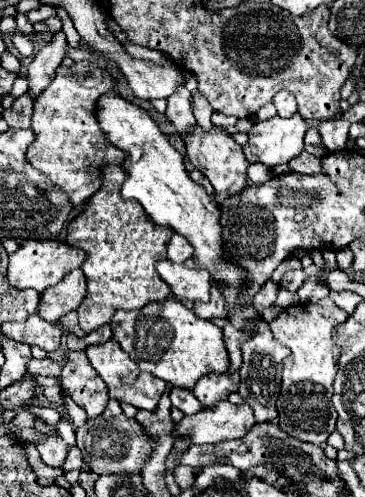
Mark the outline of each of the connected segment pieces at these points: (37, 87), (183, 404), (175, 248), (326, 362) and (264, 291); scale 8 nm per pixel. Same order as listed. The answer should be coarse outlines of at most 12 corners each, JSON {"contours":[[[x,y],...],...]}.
{"contours":[[[60,31],[28,65],[28,97],[38,99],[50,85],[64,55]],[[170,389],[172,407],[186,415],[202,409],[192,391]],[[172,235],[168,259],[184,263],[192,255],[192,247],[182,235]],[[334,301],[298,303],[272,323],[284,359],[278,425],[320,445],[336,429]],[[272,279],[254,295],[258,311],[276,301],[278,285]]]}

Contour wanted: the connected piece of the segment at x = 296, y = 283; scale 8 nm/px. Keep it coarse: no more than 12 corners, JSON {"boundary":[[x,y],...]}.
{"boundary":[[302,269],[288,271],[280,287],[286,291],[298,291],[306,279]]}

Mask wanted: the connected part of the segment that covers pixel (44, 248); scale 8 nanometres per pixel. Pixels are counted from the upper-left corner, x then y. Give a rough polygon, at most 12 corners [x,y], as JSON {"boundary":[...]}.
{"boundary":[[26,241],[10,255],[10,287],[44,289],[86,259],[58,241]]}

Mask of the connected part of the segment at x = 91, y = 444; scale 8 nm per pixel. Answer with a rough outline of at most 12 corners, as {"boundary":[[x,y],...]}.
{"boundary":[[124,413],[88,419],[76,447],[94,475],[140,475],[152,453]]}

